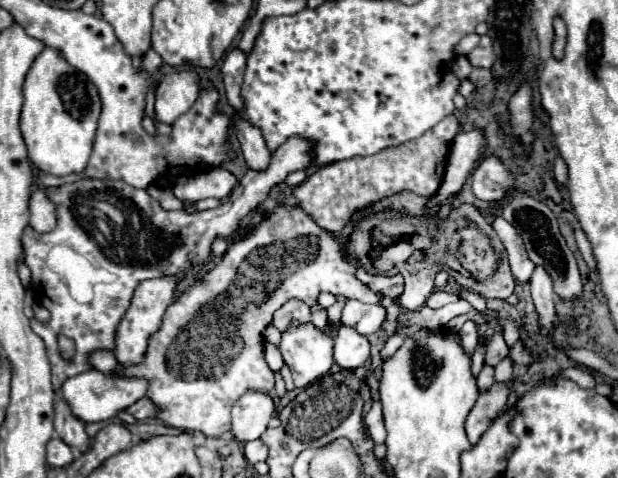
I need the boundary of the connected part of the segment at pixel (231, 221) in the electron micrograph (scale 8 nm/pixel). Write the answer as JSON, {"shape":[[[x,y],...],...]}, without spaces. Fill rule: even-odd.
{"shape":[[[290,138],[284,146],[280,146],[272,154],[272,160],[270,160],[270,166],[268,166],[266,172],[256,172],[256,170],[246,172],[246,176],[238,182],[236,190],[232,190],[228,202],[224,202],[218,208],[192,212],[192,214],[186,212],[186,210],[172,210],[172,212],[164,210],[154,198],[150,198],[150,194],[146,190],[134,188],[134,186],[130,186],[122,180],[110,180],[110,178],[90,180],[90,178],[84,178],[84,180],[74,182],[74,184],[66,184],[66,186],[60,186],[60,188],[50,188],[50,198],[58,206],[60,220],[58,220],[56,228],[52,232],[46,232],[46,234],[38,234],[32,228],[26,228],[24,236],[22,236],[22,248],[24,248],[24,264],[32,272],[34,300],[40,306],[44,306],[52,316],[48,324],[32,322],[32,330],[46,344],[48,360],[52,364],[54,390],[60,390],[62,384],[68,378],[92,370],[88,358],[96,350],[114,352],[114,340],[116,340],[118,324],[120,324],[122,316],[126,314],[126,310],[130,306],[130,300],[132,300],[132,294],[134,294],[136,286],[142,280],[174,276],[180,282],[196,266],[206,264],[212,258],[212,242],[216,238],[224,238],[224,240],[236,238],[242,218],[246,218],[262,200],[266,200],[272,186],[284,182],[284,178],[294,170],[306,170],[310,166],[310,160],[312,160],[310,142],[304,142],[304,138]],[[58,246],[70,248],[74,254],[78,254],[76,270],[56,270],[54,266],[50,266],[48,254],[50,254],[50,250],[54,250]],[[60,334],[68,336],[76,342],[76,356],[74,356],[72,362],[64,362],[60,358],[58,342],[56,342],[56,338]]]}

